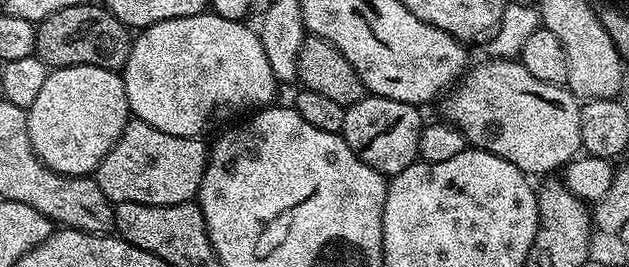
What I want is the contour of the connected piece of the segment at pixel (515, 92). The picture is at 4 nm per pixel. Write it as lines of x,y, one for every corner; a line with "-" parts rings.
493,59
488,63
492,64
480,64
476,69
473,67
472,81
461,92
453,91
443,101
443,119
454,125
471,147
480,148
498,158
506,158
506,162
518,166
518,170
526,174
552,172
555,168
557,171
575,160
584,142
580,125
581,101
567,87
538,82
538,78
534,78
534,74
530,74
530,70
523,68
515,59

